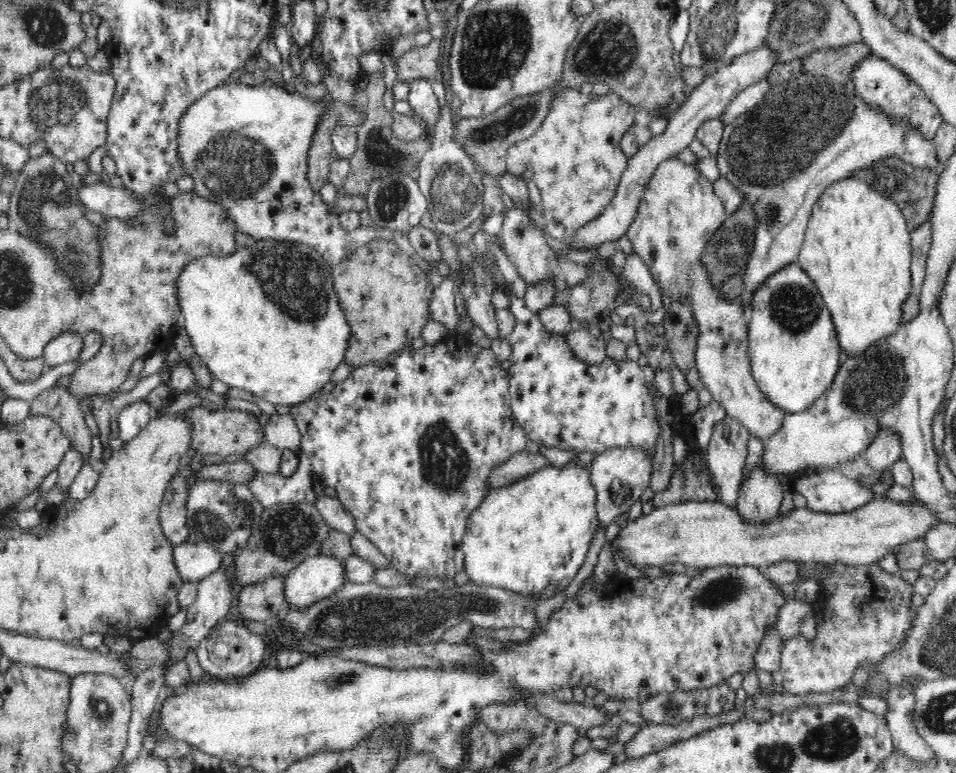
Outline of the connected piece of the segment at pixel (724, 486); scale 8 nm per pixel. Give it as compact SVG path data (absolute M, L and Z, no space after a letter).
M726 415L716 424L709 440L709 446L706 448L708 470L710 470L718 487L717 498L728 507L734 507L737 503L745 460L748 456L747 442L750 436L751 434L742 424Z

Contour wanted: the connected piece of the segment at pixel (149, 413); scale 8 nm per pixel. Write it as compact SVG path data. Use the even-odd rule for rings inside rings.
M141 401L126 406L118 413L119 438L126 443L135 438L157 416L158 411L148 402Z

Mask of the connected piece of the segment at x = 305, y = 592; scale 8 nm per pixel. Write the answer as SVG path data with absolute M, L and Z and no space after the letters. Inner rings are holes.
M317 553L284 576L284 596L290 608L308 608L308 604L333 595L346 584L346 568L333 556Z

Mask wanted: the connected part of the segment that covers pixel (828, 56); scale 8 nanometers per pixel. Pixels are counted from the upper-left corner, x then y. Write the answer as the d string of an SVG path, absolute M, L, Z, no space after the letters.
M864 42L831 50L820 49L803 58L802 73L823 76L834 83L847 83L850 81L854 67L870 55L872 49Z

